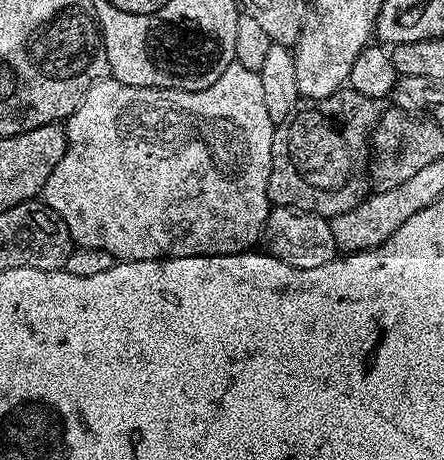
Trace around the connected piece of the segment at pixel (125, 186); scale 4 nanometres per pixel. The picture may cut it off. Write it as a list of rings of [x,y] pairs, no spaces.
[[[230,63],[228,69],[224,69],[224,73],[220,73],[220,78],[217,81],[212,81],[212,85],[208,85],[208,89],[200,89],[199,91],[177,91],[167,87],[133,87],[132,85],[124,85],[113,77],[107,77],[98,80],[87,89],[85,97],[80,101],[77,109],[70,114],[69,119],[65,120],[64,126],[66,129],[66,152],[64,157],[60,157],[60,165],[56,165],[56,169],[52,169],[52,177],[48,177],[40,199],[62,218],[64,225],[68,225],[68,233],[73,237],[77,246],[104,249],[104,253],[108,253],[116,261],[144,261],[145,259],[160,259],[176,255],[238,255],[242,251],[251,250],[257,244],[254,242],[259,242],[262,239],[262,229],[272,210],[272,204],[268,197],[268,177],[272,169],[272,141],[276,124],[272,121],[272,117],[268,117],[268,109],[264,106],[264,85],[260,85],[257,71],[244,69],[244,65],[239,63]]]

